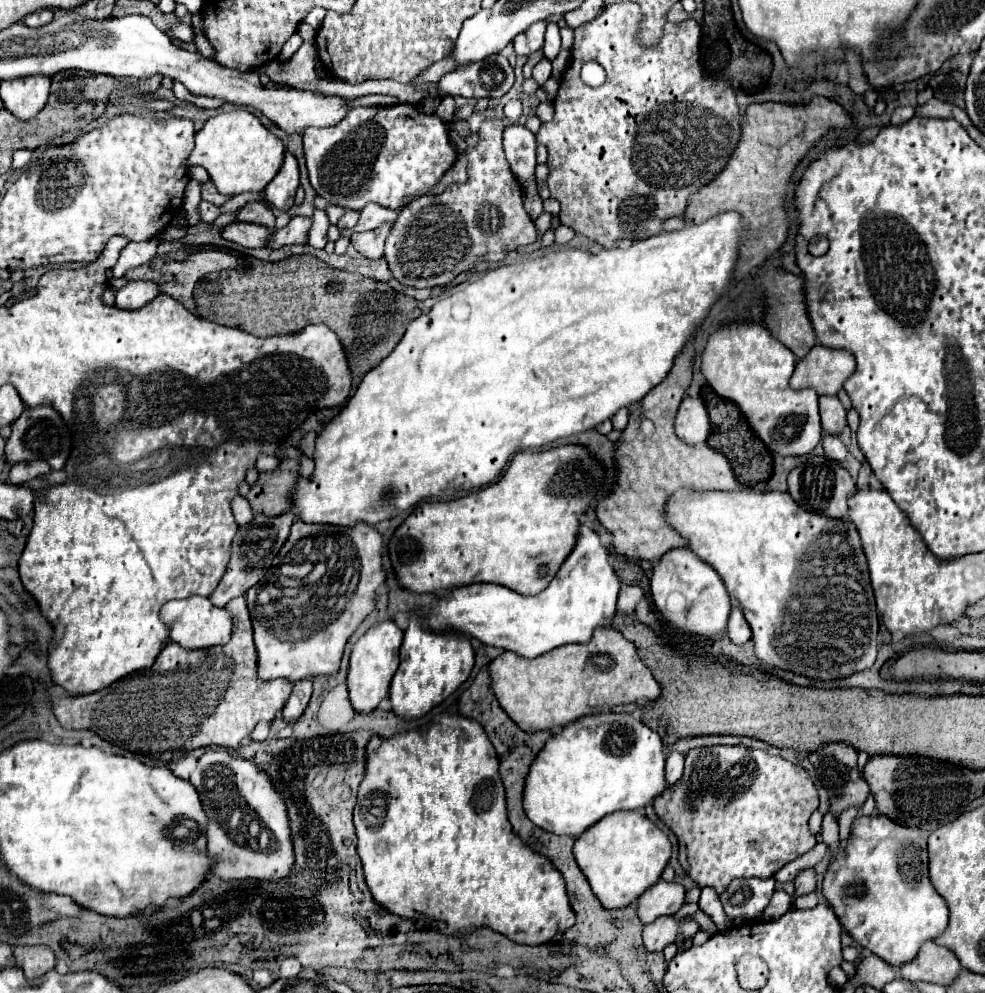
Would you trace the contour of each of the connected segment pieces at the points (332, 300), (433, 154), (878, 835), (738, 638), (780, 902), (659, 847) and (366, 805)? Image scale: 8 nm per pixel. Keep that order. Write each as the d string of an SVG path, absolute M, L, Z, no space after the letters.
M296 254L278 262L264 262L256 258L248 258L248 262L242 268L224 270L216 274L214 278L202 278L194 286L194 302L196 310L202 318L220 322L224 326L240 328L244 332L250 332L254 336L276 336L284 332L298 332L302 330L302 324L326 324L330 330L336 332L340 338L348 366L352 370L354 384L360 384L364 374L372 370L376 364L380 364L400 342L404 328L414 316L420 314L418 302L410 296L404 296L402 292L392 290L388 284L366 280L364 276L348 270L334 270L332 266L324 264L316 256L310 254Z
M394 104L354 108L334 126L306 128L304 158L312 188L330 204L350 210L362 210L368 202L374 202L384 208L400 210L406 198L430 194L440 178L452 168L458 152L450 140L448 124L442 118L438 118L436 114L424 114L414 104Z
M858 816L852 824L850 838L840 844L838 858L830 864L824 880L824 896L834 908L846 932L866 950L888 962L900 966L912 962L926 940L938 938L948 928L946 900L934 890L928 876L928 850L926 838L918 828L900 828L886 816Z
M734 608L728 620L728 636L734 644L746 644L752 638L752 630L748 626L748 622L744 620L740 608Z
M776 890L770 900L770 906L764 910L764 920L778 920L790 910L790 906L792 906L792 898L784 890Z
M614 812L584 832L574 844L574 858L592 886L600 904L608 910L626 908L636 902L648 888L660 880L668 866L672 844L668 836L656 828L642 812Z
M443 712L430 724L429 734L423 734L420 730L408 730L398 732L392 738L386 738L378 750L368 754L366 758L366 772L358 788L358 802L354 808L354 826L358 836L358 854L364 866L366 884L378 904L388 908L396 916L412 918L412 912L420 912L436 920L438 928L444 934L454 934L458 930L472 930L478 926L490 926L492 930L508 936L510 940L518 944L546 944L550 942L558 932L568 930L574 924L574 910L570 908L568 896L566 896L566 884L560 876L560 872L554 868L552 863L544 856L536 856L518 836L512 832L512 826L506 816L506 798L504 798L504 786L498 772L498 756L492 748L484 728L466 716Z

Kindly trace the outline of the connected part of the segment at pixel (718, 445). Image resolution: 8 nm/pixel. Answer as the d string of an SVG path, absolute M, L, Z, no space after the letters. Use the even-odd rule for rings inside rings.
M704 386L702 392L700 392L702 400L704 400L704 406L710 414L710 424L712 424L712 434L708 436L708 444L722 452L734 472L736 472L736 478L740 480L740 484L746 484L746 486L756 486L758 482L766 482L772 474L772 454L770 450L766 448L766 444L756 436L756 432L750 428L750 436L748 436L748 422L744 420L744 424L738 424L734 414L736 414L736 408L732 402L726 402L722 398L718 398L710 386Z

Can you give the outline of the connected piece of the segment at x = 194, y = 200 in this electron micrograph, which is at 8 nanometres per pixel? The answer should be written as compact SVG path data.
M190 178L185 189L183 208L187 212L189 226L195 226L200 222L198 206L201 201L201 184Z

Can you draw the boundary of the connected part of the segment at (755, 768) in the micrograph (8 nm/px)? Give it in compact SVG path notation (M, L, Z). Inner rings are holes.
M706 746L686 754L686 768L680 782L668 786L654 800L658 818L678 836L686 848L688 876L700 888L714 888L722 894L734 878L770 878L784 864L816 846L816 836L808 830L808 818L818 810L818 792L802 766L782 756L746 746Z

